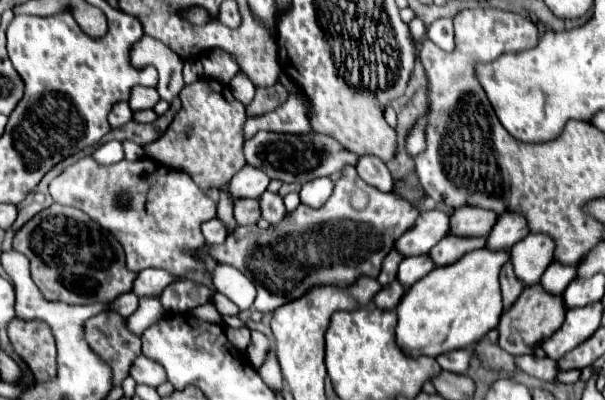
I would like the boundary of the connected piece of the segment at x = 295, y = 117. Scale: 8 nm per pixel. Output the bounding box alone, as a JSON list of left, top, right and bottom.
[244,94,312,138]

